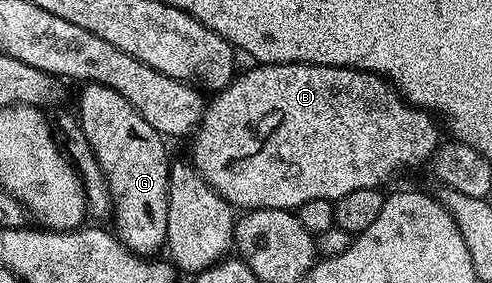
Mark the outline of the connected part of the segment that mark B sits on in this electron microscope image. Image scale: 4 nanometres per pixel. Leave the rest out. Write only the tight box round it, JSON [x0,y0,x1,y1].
[192,62,440,211]

